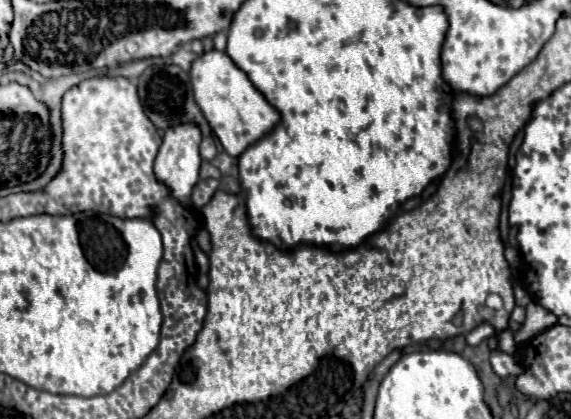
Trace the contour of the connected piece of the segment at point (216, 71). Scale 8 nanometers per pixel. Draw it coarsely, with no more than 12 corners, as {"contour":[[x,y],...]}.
{"contour":[[222,51],[192,65],[198,107],[226,153],[270,133],[278,109]]}

